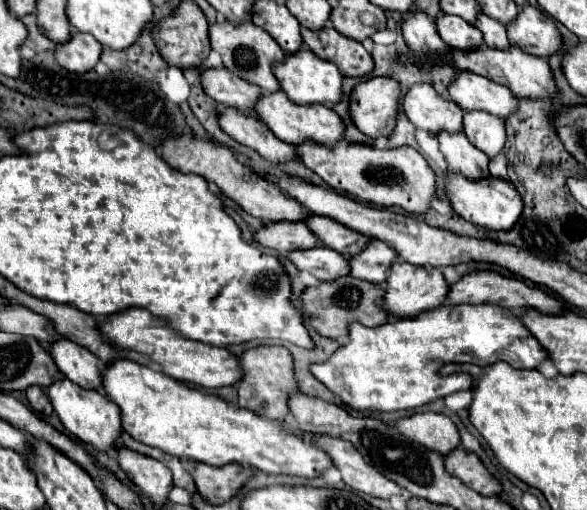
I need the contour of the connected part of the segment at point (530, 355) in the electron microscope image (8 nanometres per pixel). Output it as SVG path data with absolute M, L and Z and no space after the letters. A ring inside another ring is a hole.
M457 304L455 308L453 308L453 306L439 306L439 308L435 308L435 310L421 312L417 318L399 318L399 320L387 322L387 324L377 326L377 328L367 328L367 326L363 326L363 324L353 322L349 334L351 334L349 344L341 346L341 348L333 354L333 358L329 358L327 362L323 362L323 364L313 364L313 366L311 366L311 372L313 372L315 378L319 378L319 382L323 382L333 394L337 394L345 404L349 404L349 406L355 408L355 410L383 410L383 412L393 412L393 410L413 410L413 408L419 408L419 406L423 406L423 404L429 404L429 402L437 400L437 398L445 398L445 396L449 396L449 394L453 394L453 392L469 390L469 374L465 374L465 372L455 372L455 374L449 374L449 376L441 376L439 370L441 370L443 364L451 364L451 362L493 364L493 362L497 362L497 360L503 360L503 362L509 362L513 368L529 368L529 370L531 370L531 368L537 368L543 360L549 360L547 350L545 350L545 348L537 342L537 338L525 328L525 324L521 322L521 318L517 318L517 316L515 316L513 312L509 312L507 308L491 306L491 304L477 304L477 306L473 306L473 304Z

